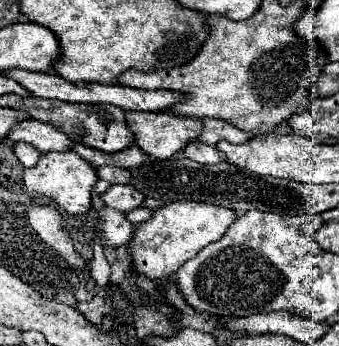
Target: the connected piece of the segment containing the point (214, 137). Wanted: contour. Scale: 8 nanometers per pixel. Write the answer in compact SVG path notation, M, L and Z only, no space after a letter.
M207 118L203 122L205 122L205 126L203 126L203 132L201 132L199 140L207 142L207 144L217 144L219 140L227 140L231 144L243 144L243 142L249 142L251 138L255 138L255 134L239 130L239 128L235 128L233 124L225 122L225 120Z

